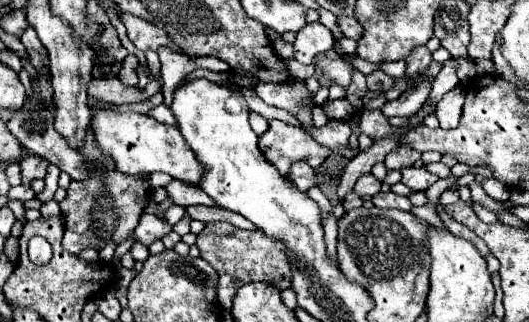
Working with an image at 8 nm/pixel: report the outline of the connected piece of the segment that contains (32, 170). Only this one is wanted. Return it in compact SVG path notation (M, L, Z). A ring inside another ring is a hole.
M31 155L31 157L23 157L19 161L19 165L21 165L21 185L29 187L33 179L43 179L45 177L49 161L45 161L43 157Z

